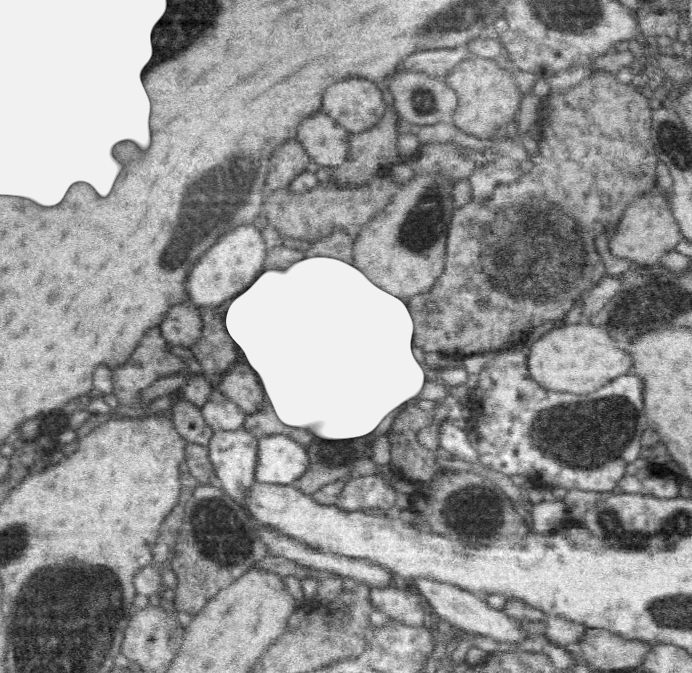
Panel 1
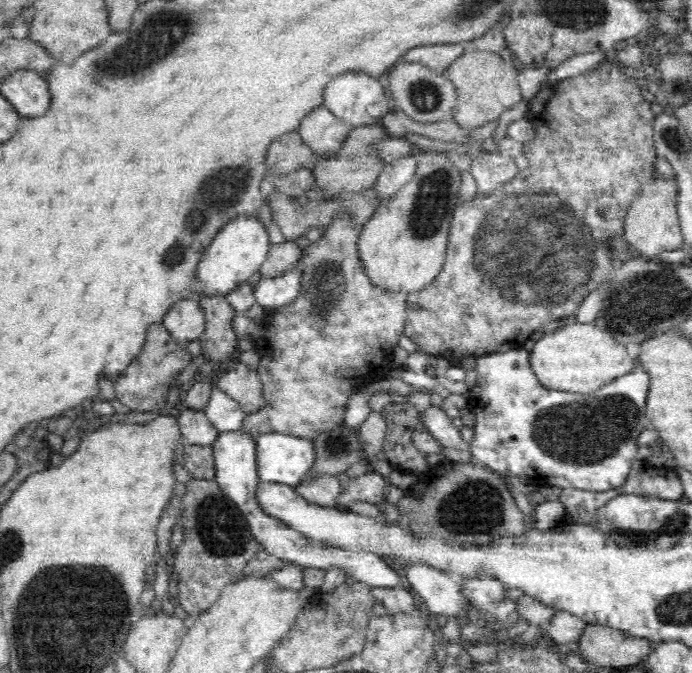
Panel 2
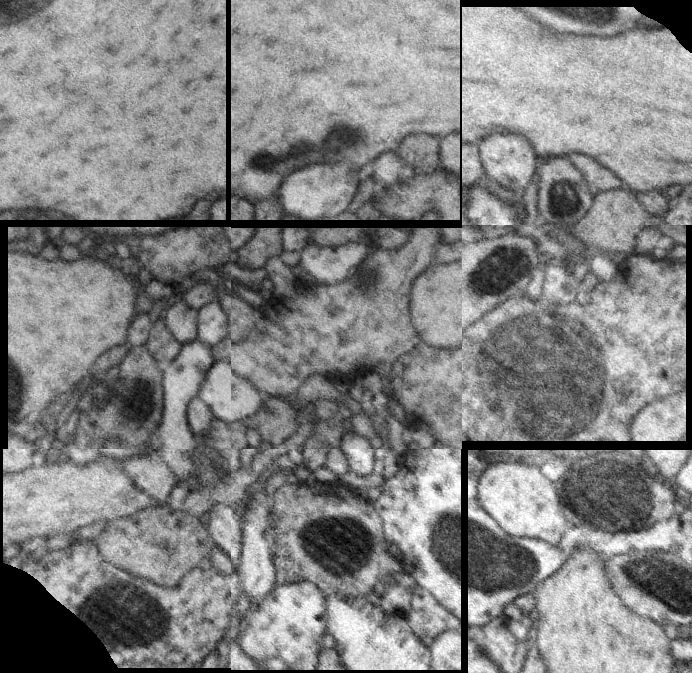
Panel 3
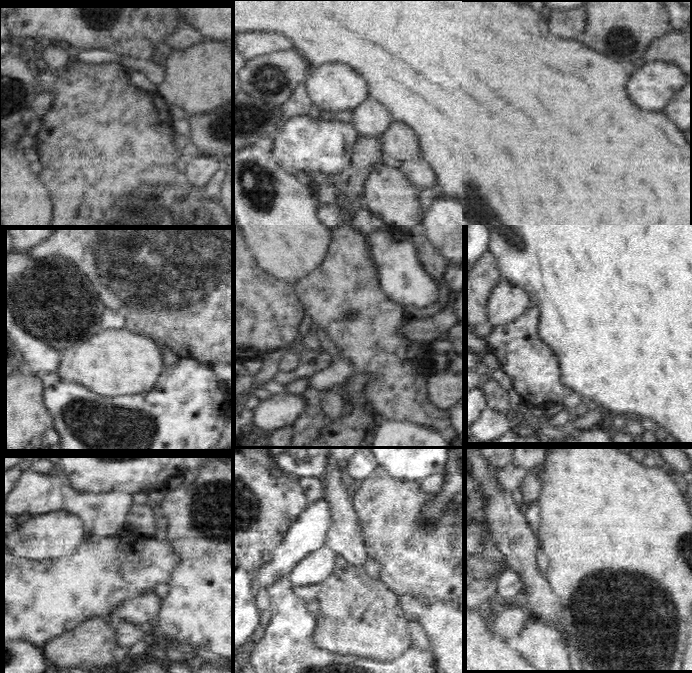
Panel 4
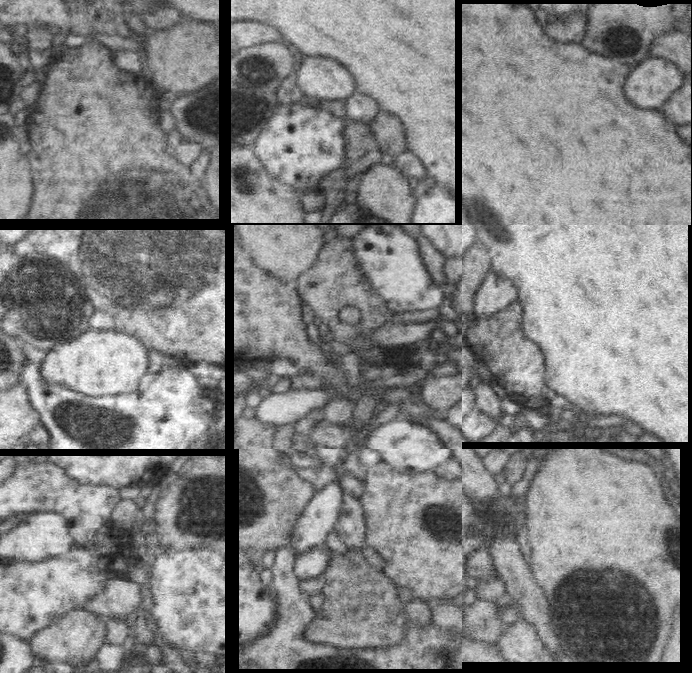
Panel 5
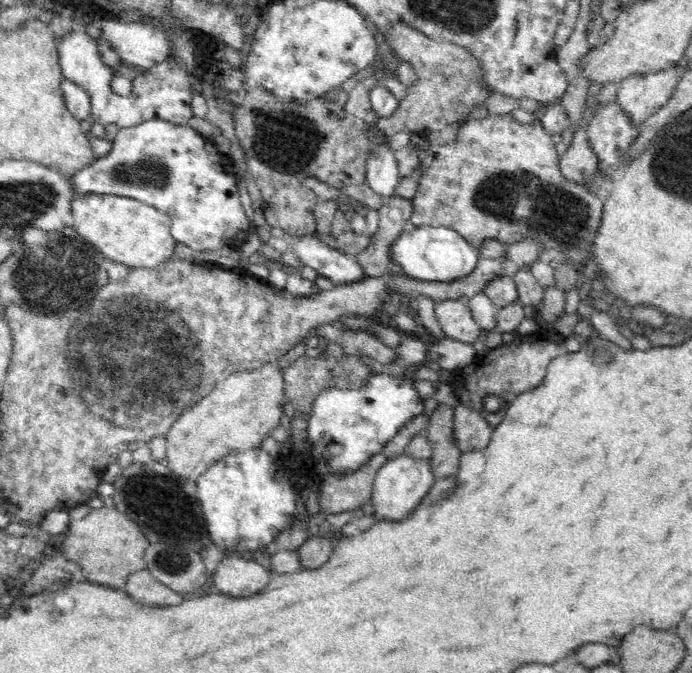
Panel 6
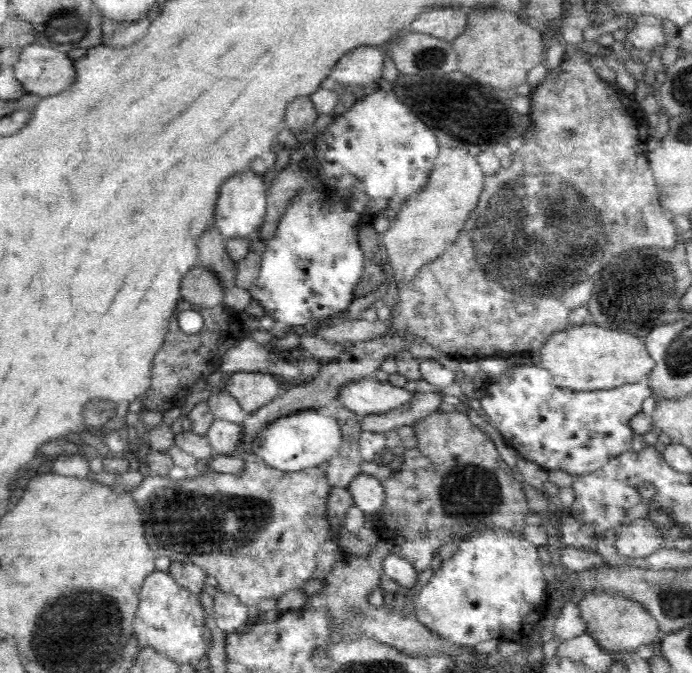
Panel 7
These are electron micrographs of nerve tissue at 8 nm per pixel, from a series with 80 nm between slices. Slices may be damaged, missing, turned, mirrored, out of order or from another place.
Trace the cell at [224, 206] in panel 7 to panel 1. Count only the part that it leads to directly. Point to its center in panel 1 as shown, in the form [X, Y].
[238, 258]

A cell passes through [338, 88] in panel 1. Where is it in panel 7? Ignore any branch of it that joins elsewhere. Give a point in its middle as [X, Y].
[364, 66]

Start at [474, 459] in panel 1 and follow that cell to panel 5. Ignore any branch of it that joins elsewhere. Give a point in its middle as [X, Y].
[284, 409]

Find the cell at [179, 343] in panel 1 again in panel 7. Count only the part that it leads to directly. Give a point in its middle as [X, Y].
[202, 287]

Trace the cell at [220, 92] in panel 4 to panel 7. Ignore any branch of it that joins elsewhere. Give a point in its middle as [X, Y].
[497, 49]

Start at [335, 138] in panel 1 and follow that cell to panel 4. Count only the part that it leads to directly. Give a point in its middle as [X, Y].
[369, 120]

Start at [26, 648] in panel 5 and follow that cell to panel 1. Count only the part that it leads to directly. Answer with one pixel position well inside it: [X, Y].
[674, 667]

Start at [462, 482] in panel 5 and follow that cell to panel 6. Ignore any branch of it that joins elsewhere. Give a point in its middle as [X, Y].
[78, 387]

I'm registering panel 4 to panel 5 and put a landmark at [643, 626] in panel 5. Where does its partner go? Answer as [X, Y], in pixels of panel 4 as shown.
[660, 633]

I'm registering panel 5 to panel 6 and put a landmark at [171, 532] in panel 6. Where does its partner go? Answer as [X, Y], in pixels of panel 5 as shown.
[244, 91]

